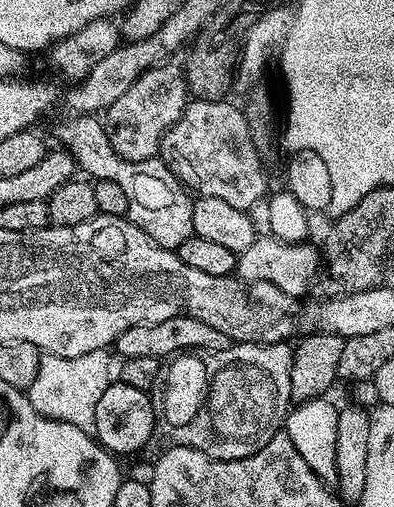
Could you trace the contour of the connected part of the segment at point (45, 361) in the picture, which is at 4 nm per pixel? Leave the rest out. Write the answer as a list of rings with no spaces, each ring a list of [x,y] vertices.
[[[108,350],[83,353],[83,357],[59,357],[42,354],[41,364],[35,381],[31,381],[28,397],[31,405],[40,415],[55,421],[67,421],[87,432],[95,425],[95,405],[103,397],[103,389],[111,382],[109,376]]]

